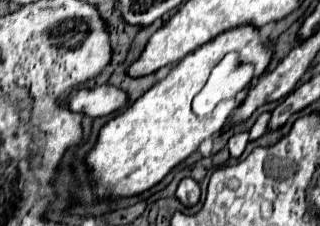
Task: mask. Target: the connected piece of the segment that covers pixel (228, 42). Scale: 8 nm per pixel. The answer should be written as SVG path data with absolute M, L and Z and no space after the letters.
M247 23L219 33L215 39L181 59L165 79L155 83L143 97L139 97L133 105L129 105L121 115L113 117L101 129L97 145L87 155L87 165L93 171L97 197L129 197L151 189L175 165L179 165L183 159L195 153L205 139L217 135L225 127L229 115L245 101L245 95L221 101L217 109L203 119L191 111L191 99L205 85L211 69L229 51L239 51L243 63L255 63L257 73L265 73L275 53L273 43L261 39L259 27Z

